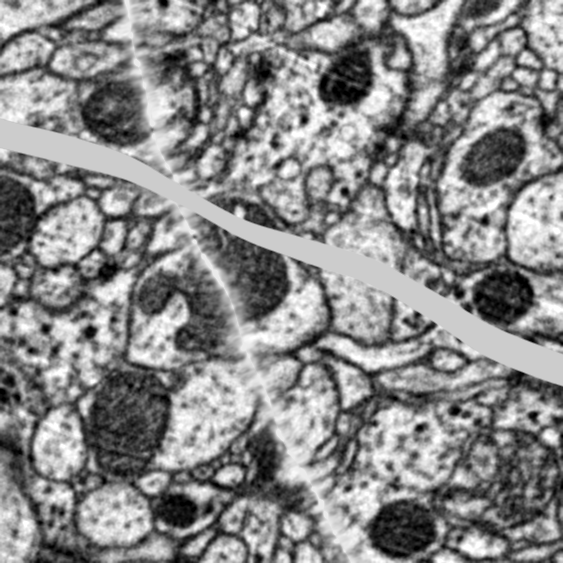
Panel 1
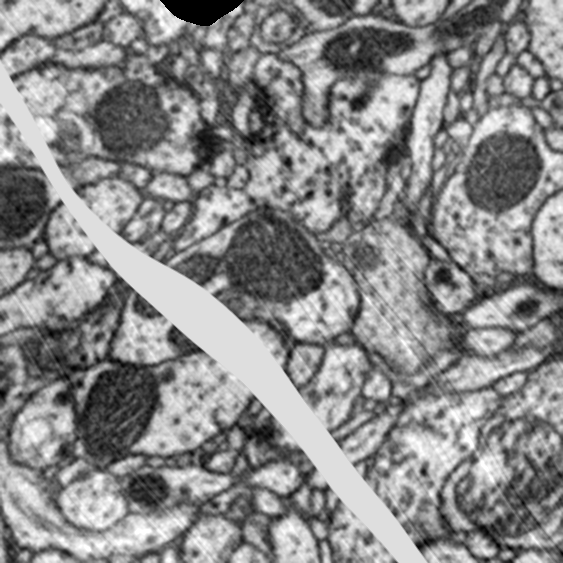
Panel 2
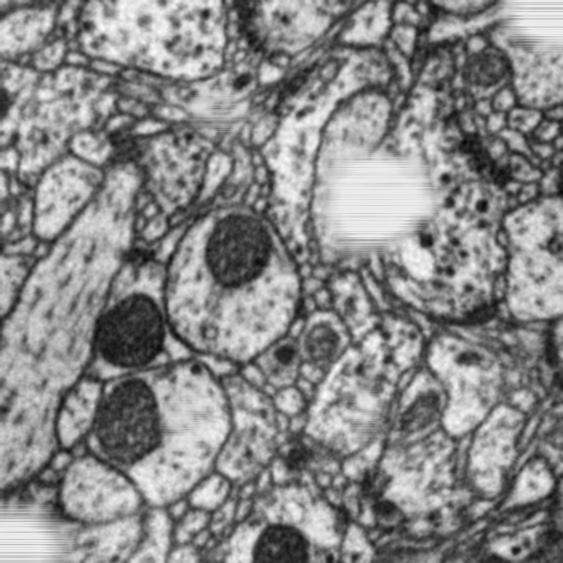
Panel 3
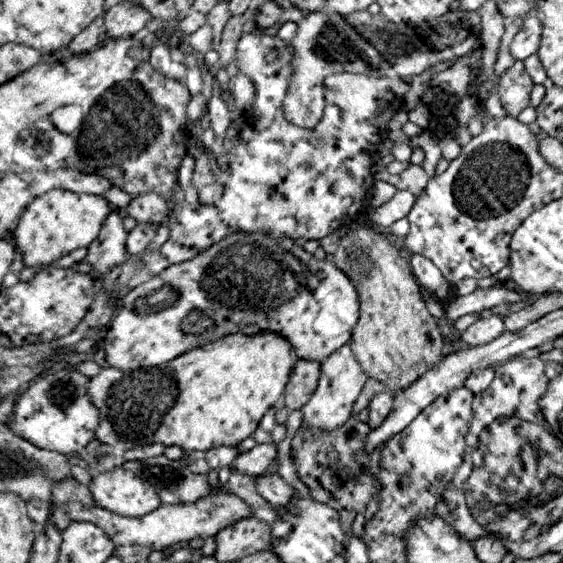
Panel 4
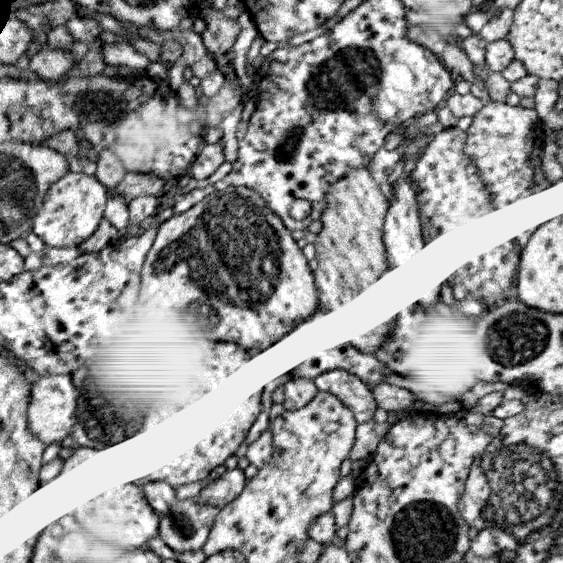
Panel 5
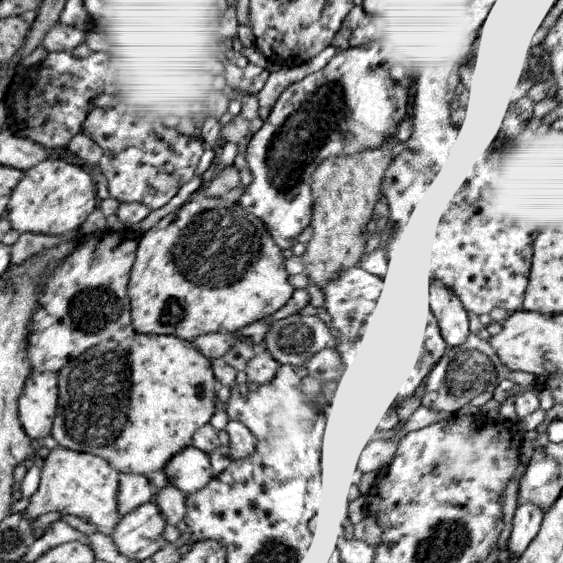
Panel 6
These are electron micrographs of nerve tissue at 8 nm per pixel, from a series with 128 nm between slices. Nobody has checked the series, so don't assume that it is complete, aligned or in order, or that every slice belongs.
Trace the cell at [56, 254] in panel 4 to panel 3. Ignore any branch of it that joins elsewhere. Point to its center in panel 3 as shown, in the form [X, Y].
[66, 188]

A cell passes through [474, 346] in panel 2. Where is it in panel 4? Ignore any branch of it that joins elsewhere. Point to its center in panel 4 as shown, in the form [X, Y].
[486, 329]

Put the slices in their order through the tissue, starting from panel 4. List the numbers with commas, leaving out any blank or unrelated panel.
4, 2, 1, 5, 6, 3

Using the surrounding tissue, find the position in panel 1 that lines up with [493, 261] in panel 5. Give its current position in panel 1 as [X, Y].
[474, 221]

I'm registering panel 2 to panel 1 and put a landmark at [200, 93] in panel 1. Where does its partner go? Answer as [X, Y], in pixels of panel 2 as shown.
[203, 109]

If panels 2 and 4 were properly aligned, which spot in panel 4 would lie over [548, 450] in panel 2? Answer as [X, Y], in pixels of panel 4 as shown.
[545, 451]

